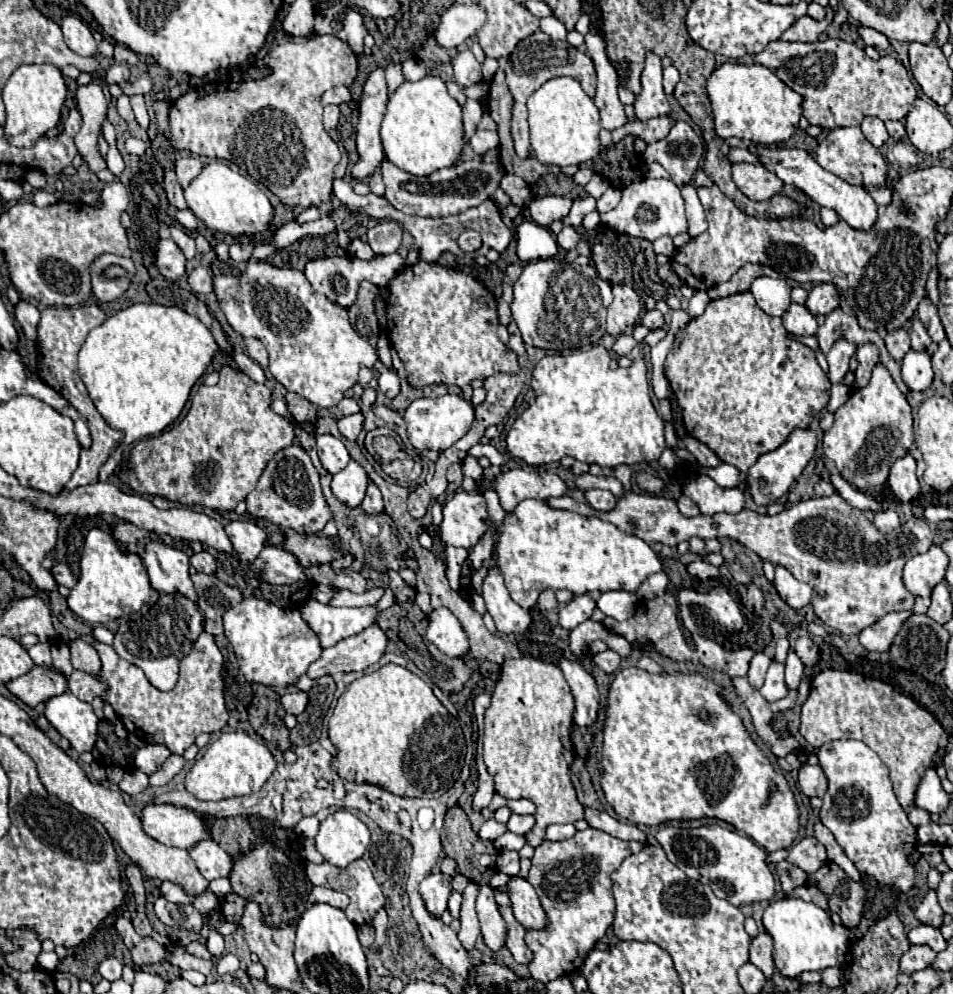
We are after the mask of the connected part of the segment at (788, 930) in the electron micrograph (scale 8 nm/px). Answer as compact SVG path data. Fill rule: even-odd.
M801 898L773 900L763 914L763 926L775 942L775 968L787 978L799 978L807 970L825 970L829 966L841 966L851 944L849 930L845 926L835 926L829 918L829 912L815 904L807 904Z

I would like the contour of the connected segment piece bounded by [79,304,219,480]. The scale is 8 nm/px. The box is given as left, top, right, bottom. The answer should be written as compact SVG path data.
M131 304L129 308L117 312L107 318L101 326L93 328L85 338L79 350L79 376L93 400L95 408L103 416L103 420L115 428L123 430L124 439L118 445L107 462L99 470L99 480L107 480L113 474L123 457L123 451L135 440L155 436L163 428L167 428L181 414L191 386L211 364L213 356L219 352L219 346L209 332L207 326L201 324L199 318L189 316L177 306L161 306L161 304Z

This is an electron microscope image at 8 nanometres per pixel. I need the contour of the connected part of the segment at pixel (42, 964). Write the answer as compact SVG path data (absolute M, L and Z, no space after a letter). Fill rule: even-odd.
M41 952L41 954L37 956L37 966L39 966L41 970L45 970L45 972L55 972L57 964L59 964L59 958L57 958L55 952Z

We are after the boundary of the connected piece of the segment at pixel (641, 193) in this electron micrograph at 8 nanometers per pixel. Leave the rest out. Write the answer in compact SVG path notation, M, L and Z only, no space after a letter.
M647 178L641 182L629 184L623 190L623 198L617 204L617 208L601 214L601 222L619 234L637 236L637 238L645 238L651 242L661 236L675 238L677 234L687 232L687 228L689 228L687 216L685 216L685 202L683 202L679 186L675 182L663 180L663 178L659 178L659 180Z

